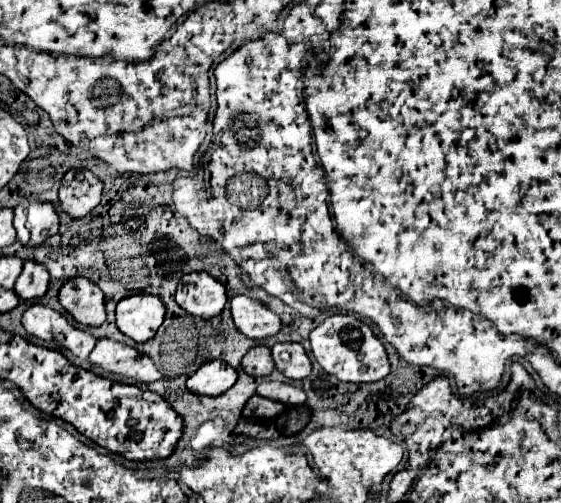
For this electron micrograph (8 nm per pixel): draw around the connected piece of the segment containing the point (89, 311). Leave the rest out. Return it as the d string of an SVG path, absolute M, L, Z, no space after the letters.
M72 278L60 288L58 302L62 308L84 326L102 326L106 320L104 294L100 288L84 278Z

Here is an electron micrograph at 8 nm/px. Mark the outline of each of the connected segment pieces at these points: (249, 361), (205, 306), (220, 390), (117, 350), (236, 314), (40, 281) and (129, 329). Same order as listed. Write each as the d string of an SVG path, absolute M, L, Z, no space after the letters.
M256 346L242 358L242 370L250 376L268 376L274 370L274 360L268 346Z
M206 272L182 276L176 290L178 306L204 320L218 316L224 310L226 300L226 288Z
M206 362L202 364L194 376L188 378L186 386L192 394L198 396L218 396L224 394L230 386L234 386L238 374L230 364L224 362Z
M98 340L88 360L102 370L130 378L134 382L154 382L162 378L162 374L156 370L148 356L140 354L132 346L112 340Z
M234 296L232 298L232 320L240 334L260 340L268 336L276 336L282 328L280 318L268 310L262 302L248 298L248 296Z
M28 260L28 262L24 262L24 270L14 284L14 292L24 302L42 298L48 292L48 280L50 280L50 276L48 276L46 268Z
M130 296L116 306L116 324L122 334L142 344L154 338L164 320L164 304L156 296Z

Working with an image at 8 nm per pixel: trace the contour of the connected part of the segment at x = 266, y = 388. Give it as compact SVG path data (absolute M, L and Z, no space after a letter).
M262 382L256 392L264 398L270 398L270 400L276 400L276 402L282 402L286 406L300 406L306 402L306 394L302 388L296 388L296 386L290 386L286 382Z

